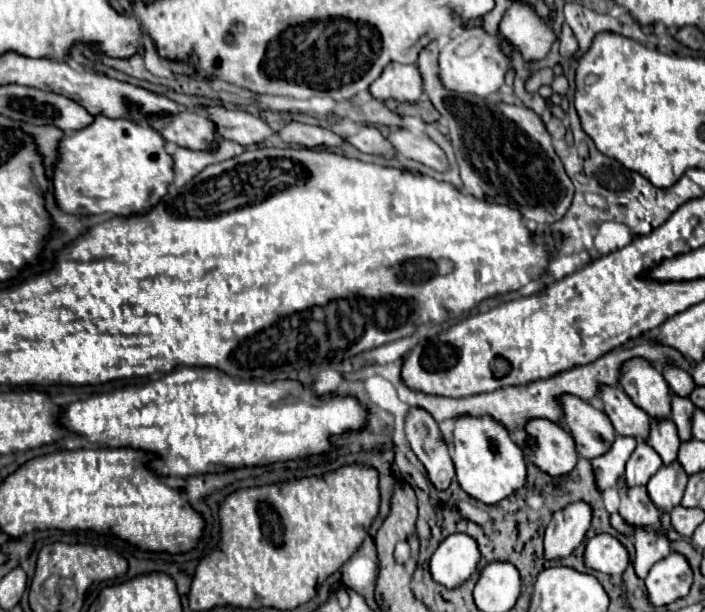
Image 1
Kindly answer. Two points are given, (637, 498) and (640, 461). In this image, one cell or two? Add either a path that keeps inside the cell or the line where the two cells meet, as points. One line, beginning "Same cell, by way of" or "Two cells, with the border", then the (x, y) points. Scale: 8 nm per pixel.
Two cells, with the border (623, 478), (626, 487), (632, 488), (637, 486), (646, 486)

